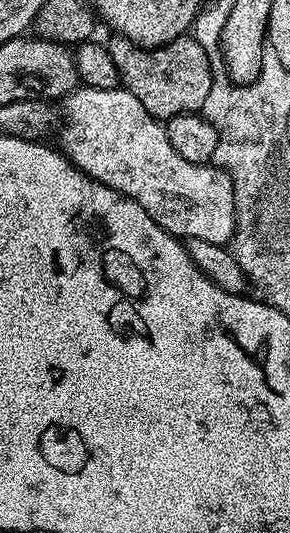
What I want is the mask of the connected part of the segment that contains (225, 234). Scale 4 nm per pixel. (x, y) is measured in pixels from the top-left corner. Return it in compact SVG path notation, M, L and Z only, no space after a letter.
M85 84L71 94L65 95L60 102L61 149L74 165L90 178L103 182L113 190L119 190L139 202L143 208L164 228L179 240L206 240L208 244L225 247L235 237L238 229L238 213L234 207L234 185L229 174L217 164L192 164L184 160L172 148L165 125L153 118L125 88L105 90L92 88Z

